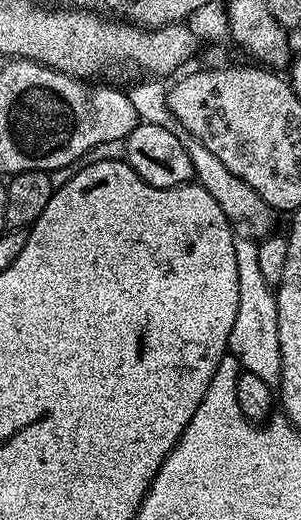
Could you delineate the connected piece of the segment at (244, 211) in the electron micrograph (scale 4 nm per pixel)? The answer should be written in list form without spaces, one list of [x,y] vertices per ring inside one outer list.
[[[143,77],[140,80],[140,83],[129,87],[133,109],[137,109],[140,120],[149,125],[161,125],[161,129],[169,129],[169,133],[173,133],[173,137],[177,137],[177,141],[181,141],[185,153],[189,153],[189,157],[193,161],[194,178],[213,196],[213,201],[217,201],[217,205],[221,205],[225,217],[230,219],[232,224],[243,223],[244,229],[247,230],[244,232],[251,237],[266,237],[272,234],[276,230],[276,212],[252,187],[245,185],[245,181],[241,181],[241,177],[229,173],[229,169],[225,169],[225,165],[221,165],[221,161],[217,161],[217,157],[213,157],[213,153],[209,153],[209,149],[205,149],[205,145],[201,145],[201,141],[197,141],[197,137],[193,137],[193,133],[189,133],[189,129],[185,129],[185,125],[181,125],[181,121],[177,121],[173,117],[167,100],[168,84],[159,77]]]

